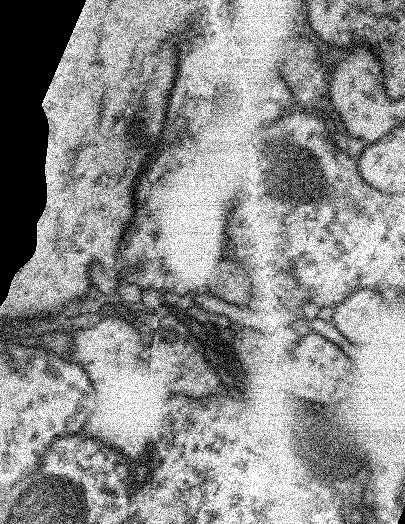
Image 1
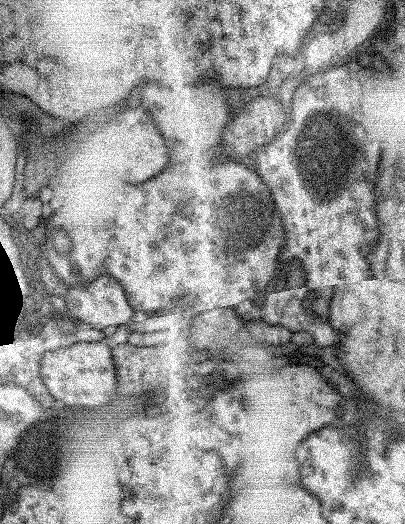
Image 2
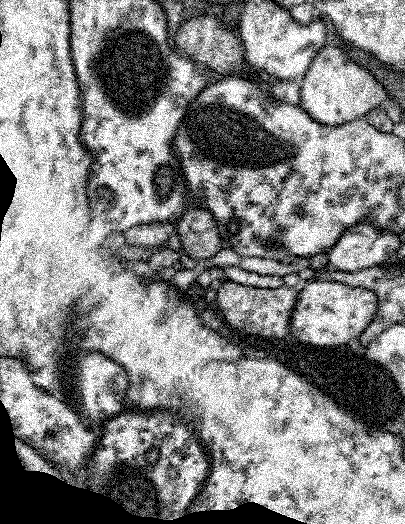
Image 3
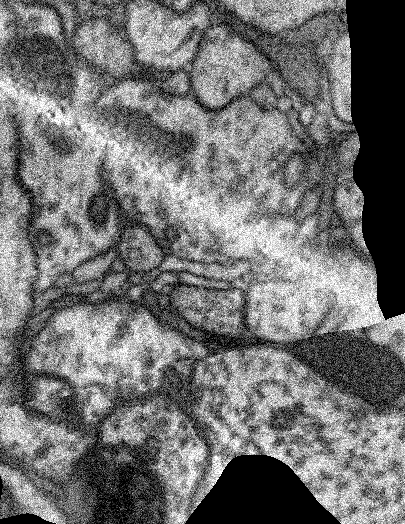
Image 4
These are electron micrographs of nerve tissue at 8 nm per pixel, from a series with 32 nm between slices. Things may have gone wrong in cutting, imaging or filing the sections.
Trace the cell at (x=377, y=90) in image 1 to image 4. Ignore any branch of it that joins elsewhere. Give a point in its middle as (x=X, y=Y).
(x=163, y=39)

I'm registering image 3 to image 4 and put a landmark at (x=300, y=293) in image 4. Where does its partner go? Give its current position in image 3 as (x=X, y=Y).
(x=354, y=298)

